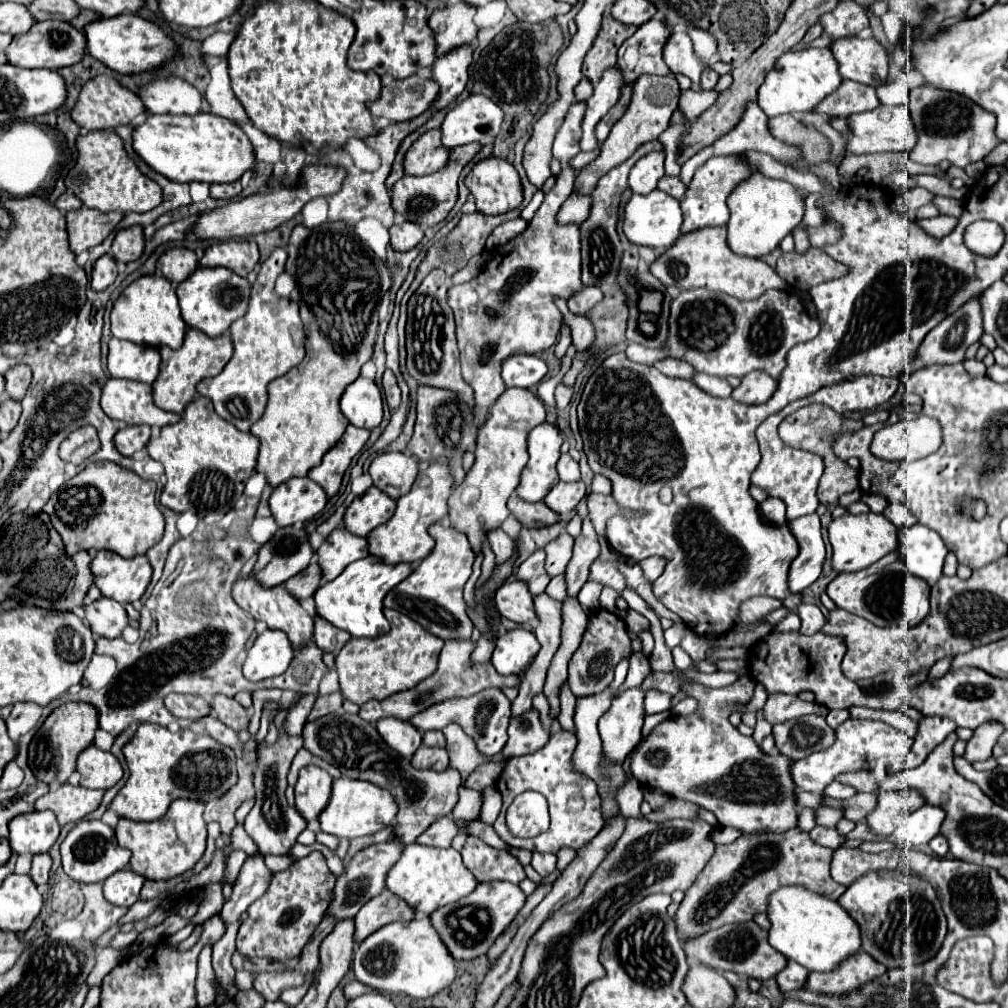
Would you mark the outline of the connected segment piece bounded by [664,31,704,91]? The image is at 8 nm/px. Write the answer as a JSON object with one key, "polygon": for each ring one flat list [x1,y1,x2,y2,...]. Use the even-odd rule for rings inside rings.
{"polygon":[[672,31,664,45,664,61,672,69,672,73,684,73,690,77,692,90,702,91,700,79,704,65,694,55,692,41,686,31]]}

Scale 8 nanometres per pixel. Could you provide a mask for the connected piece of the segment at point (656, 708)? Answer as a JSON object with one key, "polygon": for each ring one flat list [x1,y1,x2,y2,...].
{"polygon":[[652,689,646,693,646,713,660,713,668,711,672,707,672,695,666,695,658,689]]}

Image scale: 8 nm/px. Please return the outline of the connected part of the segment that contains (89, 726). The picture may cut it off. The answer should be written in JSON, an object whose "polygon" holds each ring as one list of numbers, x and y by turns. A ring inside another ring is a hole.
{"polygon":[[70,701,54,709,34,735,28,747,28,765,34,775,44,783,66,783,66,779,76,771,76,757,82,749,92,745,94,733,98,729,98,709,92,703]]}

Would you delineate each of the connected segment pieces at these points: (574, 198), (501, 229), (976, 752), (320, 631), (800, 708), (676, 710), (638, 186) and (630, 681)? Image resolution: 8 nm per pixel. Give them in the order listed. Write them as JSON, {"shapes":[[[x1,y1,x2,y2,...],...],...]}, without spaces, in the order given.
{"shapes":[[[570,195,558,211,556,223,558,225,572,225,582,223,590,211,590,195]],[[520,218,503,222,487,238,486,249,492,250,500,245,504,245,504,243,520,234,526,228,526,225,528,225,528,221]],[[988,723,986,727,978,727,978,731,974,731,972,739,966,743,964,759,970,763,988,759,992,755,992,747,996,745,1002,731,1004,731,1004,727,998,727,998,723]],[[316,615,314,643,318,643,318,647,322,651,334,651,334,653,338,653,340,647,348,639,350,639,350,635,346,635,346,631,338,631,338,627,334,627,332,623,328,623,326,619,322,619,320,615]],[[772,693,762,711,764,711,764,719,770,725,778,725,778,723,790,721,790,719,796,719,802,715,810,715,810,713,816,713,816,715,828,713,818,703,800,701,796,695,790,695,790,693]],[[686,697,671,709,672,716,689,716,695,712,698,703,694,698]],[[650,153,642,157,630,171,628,185,634,195,648,195,664,177,664,153]],[[642,651,632,653,632,657,630,657,630,669,628,669,628,679,624,681,622,689,616,695,620,695,626,687,640,685,644,681,644,677,648,677,648,673,650,673,650,665,648,665,648,659,644,657,644,653]]]}

